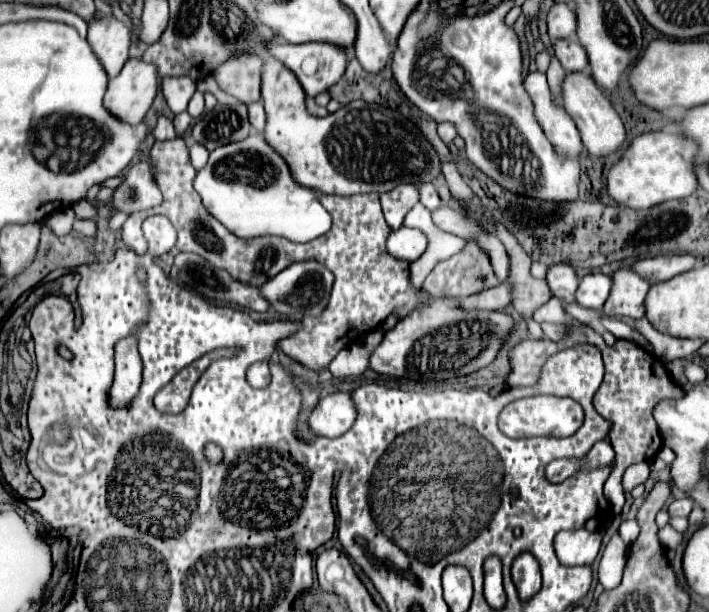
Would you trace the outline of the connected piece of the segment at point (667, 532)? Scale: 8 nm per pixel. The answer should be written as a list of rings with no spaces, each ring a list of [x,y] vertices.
[[[662,526],[662,528],[658,530],[658,538],[660,538],[660,542],[662,542],[662,546],[664,546],[666,550],[674,550],[674,548],[680,544],[682,534],[676,532],[672,526]]]

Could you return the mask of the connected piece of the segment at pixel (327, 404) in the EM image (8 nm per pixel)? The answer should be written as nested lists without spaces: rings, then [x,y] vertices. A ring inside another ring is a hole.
[[[334,392],[322,398],[306,420],[306,428],[314,436],[338,438],[356,420],[356,408],[348,392]]]

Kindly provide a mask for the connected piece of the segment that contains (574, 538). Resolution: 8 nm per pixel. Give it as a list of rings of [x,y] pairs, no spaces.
[[[585,528],[560,532],[554,538],[554,548],[561,564],[574,566],[592,564],[600,550],[603,533],[590,532]]]

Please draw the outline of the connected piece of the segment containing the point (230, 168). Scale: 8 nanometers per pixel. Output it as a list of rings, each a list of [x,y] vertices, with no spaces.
[[[254,132],[242,142],[212,150],[208,164],[194,180],[194,188],[204,208],[238,238],[270,234],[306,244],[326,234],[332,226],[330,214],[318,202],[318,192],[292,180],[286,162],[268,146],[264,134]]]

